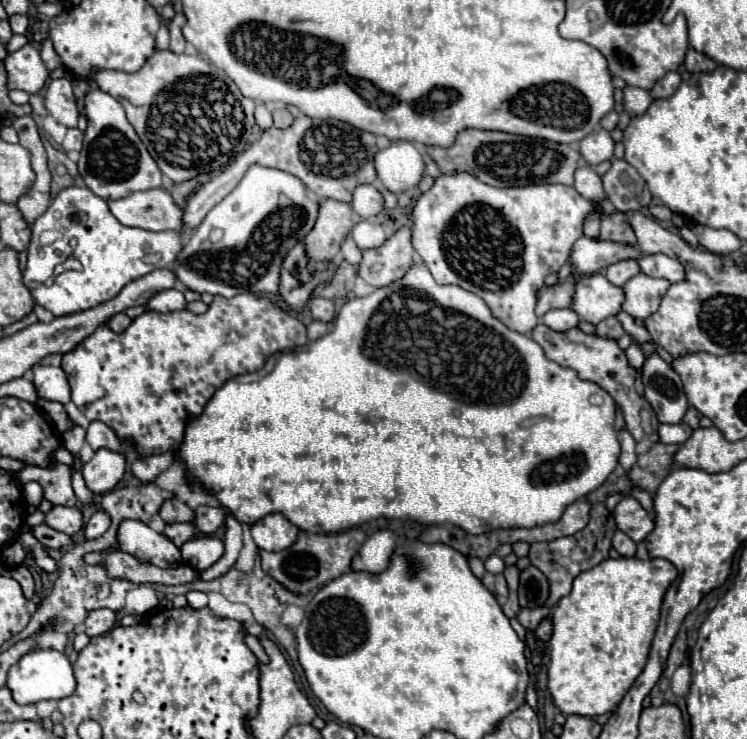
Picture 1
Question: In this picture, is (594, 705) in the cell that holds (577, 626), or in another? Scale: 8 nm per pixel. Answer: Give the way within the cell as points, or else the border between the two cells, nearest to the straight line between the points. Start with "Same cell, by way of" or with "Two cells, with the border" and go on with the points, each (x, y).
Same cell, by way of (588, 659), (603, 694)

